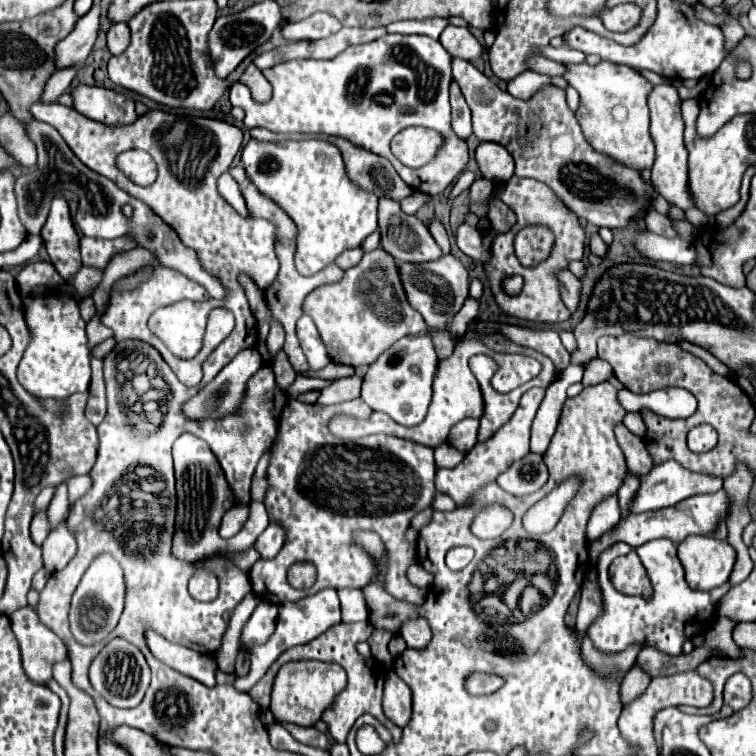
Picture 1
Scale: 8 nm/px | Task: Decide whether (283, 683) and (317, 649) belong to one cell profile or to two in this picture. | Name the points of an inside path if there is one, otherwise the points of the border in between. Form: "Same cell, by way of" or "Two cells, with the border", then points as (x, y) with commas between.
Two cells, with the border (269, 708), (274, 678), (284, 664), (302, 660), (336, 663), (346, 671), (347, 686), (338, 694), (334, 705), (323, 715), (323, 720)

